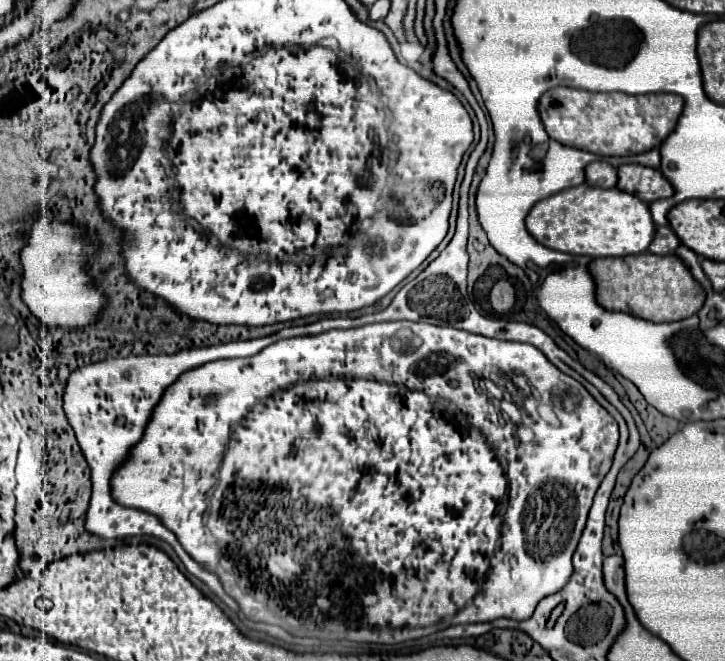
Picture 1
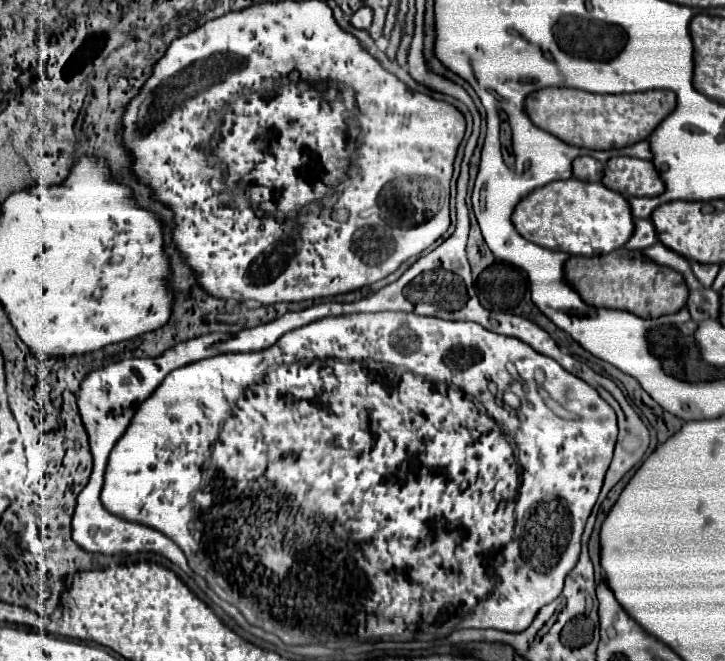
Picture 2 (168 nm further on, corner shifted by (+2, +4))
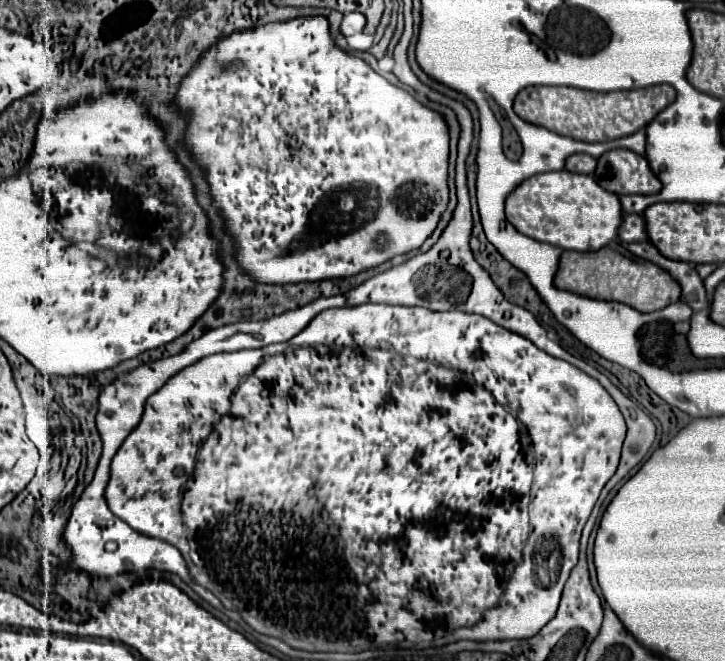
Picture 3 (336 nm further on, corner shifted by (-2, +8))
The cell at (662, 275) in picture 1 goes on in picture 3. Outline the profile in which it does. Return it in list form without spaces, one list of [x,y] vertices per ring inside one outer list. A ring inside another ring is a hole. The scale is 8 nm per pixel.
[[[612,243],[594,253],[564,251],[560,257],[560,267],[558,267],[554,283],[560,289],[566,289],[576,295],[590,297],[590,299],[626,303],[640,313],[664,309],[666,305],[680,301],[680,295],[682,295],[680,283],[666,269],[646,259],[634,257],[620,243]]]

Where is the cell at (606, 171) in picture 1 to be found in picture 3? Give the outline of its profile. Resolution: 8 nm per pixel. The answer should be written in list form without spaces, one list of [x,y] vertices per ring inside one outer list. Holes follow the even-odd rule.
[[[584,153],[570,155],[570,157],[566,159],[566,169],[572,171],[572,173],[590,175],[590,173],[594,173],[594,169],[596,169],[596,159],[594,159],[592,155],[584,155]]]

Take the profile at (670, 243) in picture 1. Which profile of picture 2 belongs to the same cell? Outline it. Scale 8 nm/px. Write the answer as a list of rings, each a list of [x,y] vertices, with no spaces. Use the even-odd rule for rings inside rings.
[[[634,221],[634,233],[630,237],[630,241],[626,243],[626,249],[646,249],[650,245],[654,245],[656,239],[656,231],[654,225],[650,221]]]

